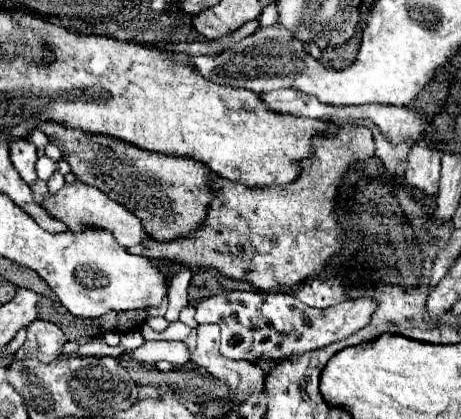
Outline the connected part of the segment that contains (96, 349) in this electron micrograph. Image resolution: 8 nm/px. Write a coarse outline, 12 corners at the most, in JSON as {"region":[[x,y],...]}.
{"region":[[102,339],[78,347],[78,355],[118,357],[122,347],[108,347]]}

